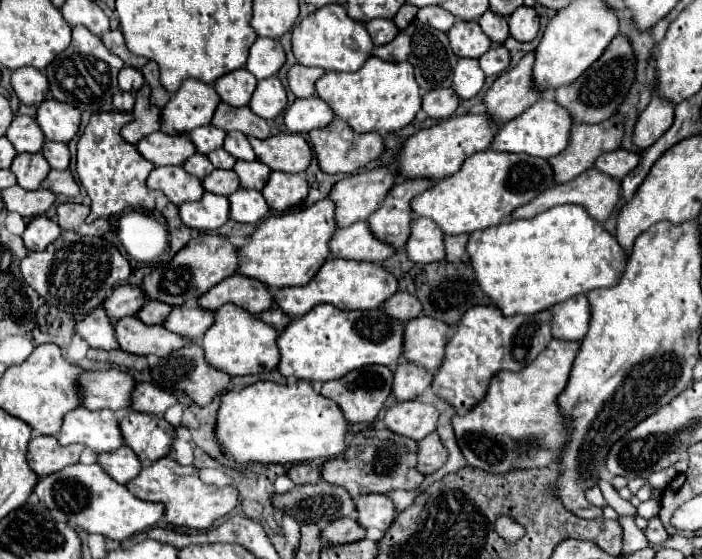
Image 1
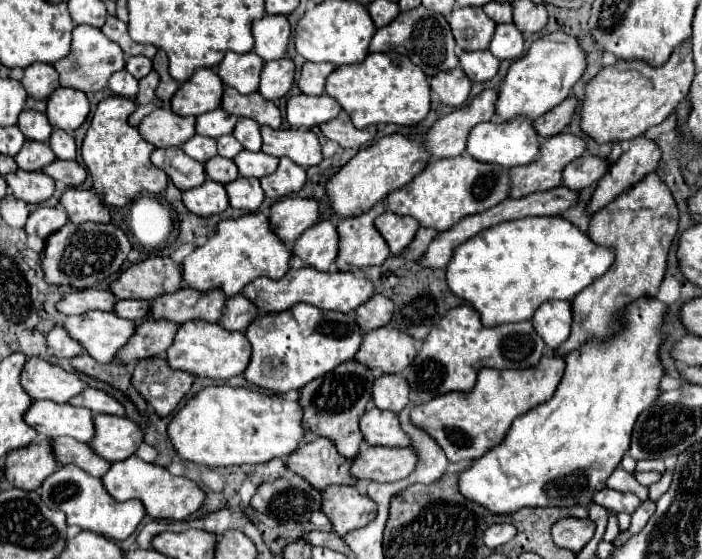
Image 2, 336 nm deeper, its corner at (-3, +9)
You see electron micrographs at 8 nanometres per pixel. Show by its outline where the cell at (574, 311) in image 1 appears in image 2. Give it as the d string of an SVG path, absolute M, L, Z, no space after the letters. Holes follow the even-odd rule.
M546 301L532 317L536 333L544 339L550 349L558 349L570 335L570 301Z

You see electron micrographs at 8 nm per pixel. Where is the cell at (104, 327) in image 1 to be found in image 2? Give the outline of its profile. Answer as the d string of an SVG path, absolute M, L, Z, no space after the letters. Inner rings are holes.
M56 325L56 327L48 333L46 341L48 341L48 347L52 347L52 349L54 349L56 357L72 359L72 357L76 357L76 355L84 353L82 345L78 345L78 343L76 343L68 333L66 333L66 329L62 329L60 325Z

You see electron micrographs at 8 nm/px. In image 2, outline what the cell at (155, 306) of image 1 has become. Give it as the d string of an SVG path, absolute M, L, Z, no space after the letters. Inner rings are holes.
M130 299L130 301L118 301L114 311L124 317L124 319L130 319L130 321L140 321L148 315L150 311L150 303L146 301L136 301L136 299Z

